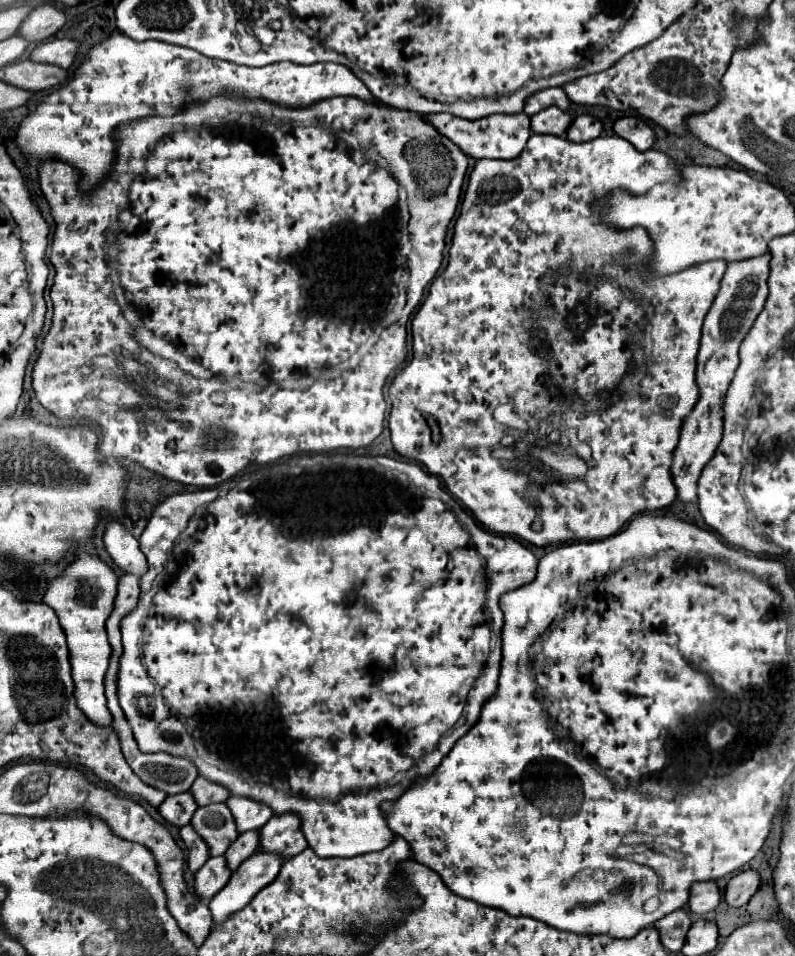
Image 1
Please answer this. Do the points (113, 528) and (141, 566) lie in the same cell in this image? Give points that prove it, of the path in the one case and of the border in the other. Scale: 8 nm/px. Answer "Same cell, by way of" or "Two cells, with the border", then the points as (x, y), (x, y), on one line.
Same cell, by way of (123, 555), (136, 561)

